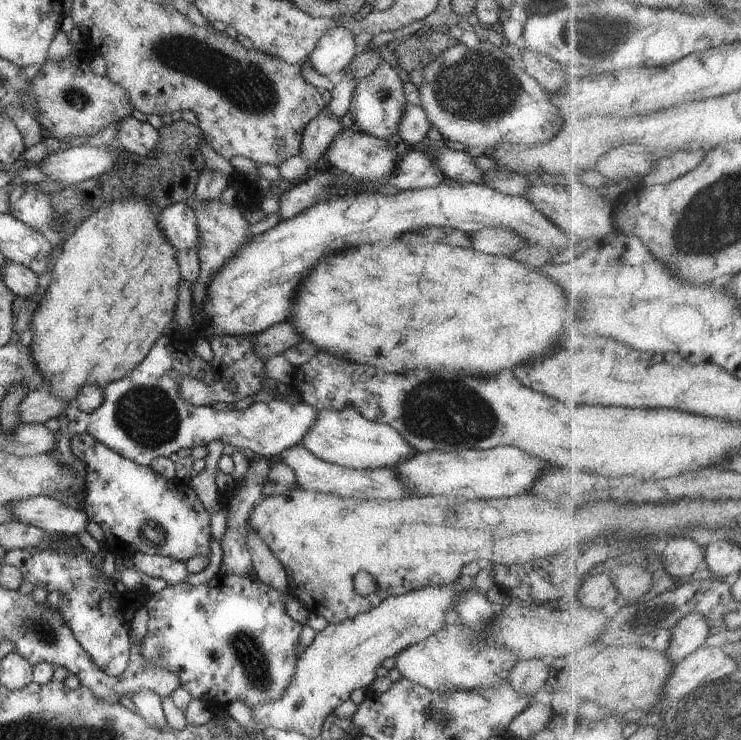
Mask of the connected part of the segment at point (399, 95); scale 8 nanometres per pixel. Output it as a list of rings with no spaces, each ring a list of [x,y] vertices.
[[[386,61],[367,77],[359,80],[348,112],[348,123],[356,123],[358,130],[384,139],[394,136],[402,118],[406,103],[403,82],[398,72]]]

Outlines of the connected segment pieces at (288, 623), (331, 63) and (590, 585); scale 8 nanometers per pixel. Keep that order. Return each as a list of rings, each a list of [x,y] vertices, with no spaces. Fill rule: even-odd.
[[[220,572],[217,576],[214,576],[211,581],[199,585],[190,586],[186,581],[176,583],[175,585],[168,584],[168,586],[160,592],[150,594],[144,607],[147,610],[149,619],[145,637],[141,642],[140,652],[145,658],[147,667],[166,669],[177,674],[181,687],[188,690],[193,699],[198,698],[198,700],[204,700],[213,715],[216,715],[218,710],[226,709],[236,701],[242,701],[245,705],[248,705],[248,708],[256,709],[264,703],[280,700],[295,675],[295,664],[297,656],[300,654],[297,651],[297,642],[300,640],[302,625],[294,621],[288,613],[286,613],[285,596],[275,588],[264,584],[255,576],[224,575]]]
[[[336,27],[324,33],[310,53],[310,66],[318,74],[328,76],[331,72],[342,72],[360,50],[352,32]]]
[[[608,574],[589,575],[581,587],[579,601],[589,608],[603,609],[620,598],[621,591],[618,589],[612,576]]]

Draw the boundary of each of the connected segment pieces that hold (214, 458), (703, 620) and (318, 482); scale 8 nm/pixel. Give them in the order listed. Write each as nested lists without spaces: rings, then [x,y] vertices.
[[[215,440],[210,442],[206,449],[208,454],[204,457],[205,469],[198,473],[189,483],[194,489],[200,502],[210,515],[211,534],[216,540],[220,540],[226,528],[226,516],[219,503],[219,488],[216,486],[215,477],[218,473],[218,460],[224,449],[223,442]]]
[[[700,612],[690,614],[672,630],[674,640],[667,654],[674,662],[678,662],[682,658],[686,659],[703,648],[702,646],[708,642],[708,638],[712,635],[710,620]]]
[[[303,444],[284,449],[274,460],[287,464],[296,475],[300,489],[328,493],[347,499],[397,499],[410,497],[408,488],[400,482],[394,470],[388,467],[377,469],[353,469],[343,467],[314,456]]]

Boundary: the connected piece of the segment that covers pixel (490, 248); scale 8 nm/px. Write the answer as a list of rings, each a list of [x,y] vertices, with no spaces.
[[[498,227],[481,228],[478,232],[473,232],[471,236],[471,246],[474,250],[491,255],[510,256],[527,242],[514,231]]]

